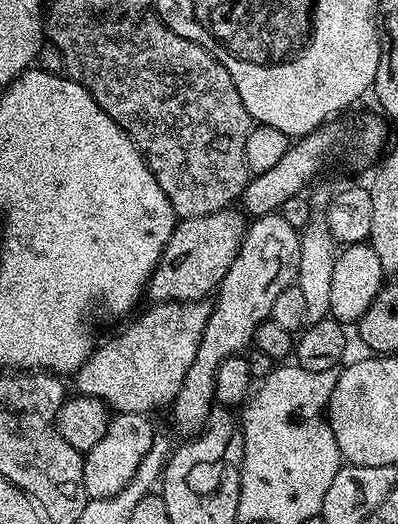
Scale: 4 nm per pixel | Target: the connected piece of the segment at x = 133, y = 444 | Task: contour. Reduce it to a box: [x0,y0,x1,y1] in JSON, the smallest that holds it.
[83,412,155,500]

